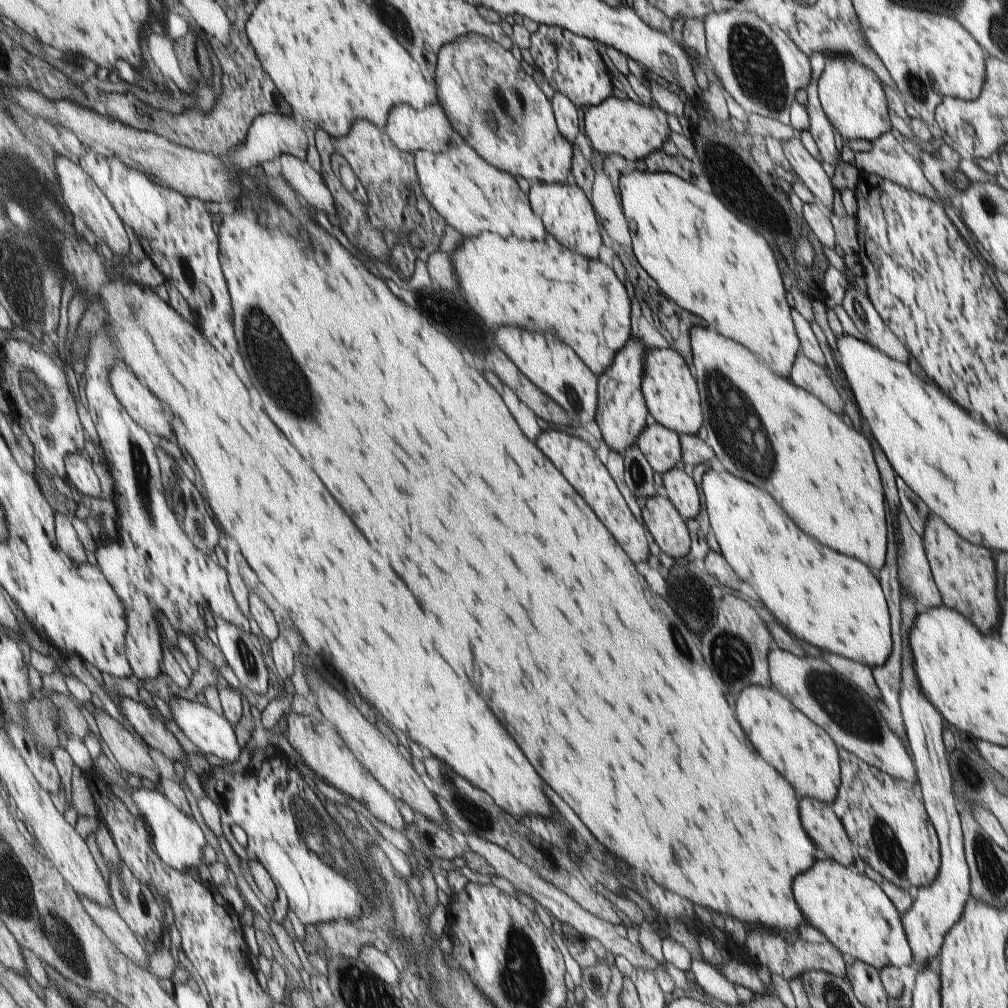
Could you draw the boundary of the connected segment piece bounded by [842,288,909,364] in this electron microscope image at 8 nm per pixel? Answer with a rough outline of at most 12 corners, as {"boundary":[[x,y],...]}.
{"boundary":[[847,288],[842,306],[868,344],[908,364],[868,296]]}

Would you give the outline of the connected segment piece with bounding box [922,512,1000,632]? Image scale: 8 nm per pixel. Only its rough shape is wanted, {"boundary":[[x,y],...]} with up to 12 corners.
{"boundary":[[930,513],[922,536],[944,606],[998,622],[987,547]]}

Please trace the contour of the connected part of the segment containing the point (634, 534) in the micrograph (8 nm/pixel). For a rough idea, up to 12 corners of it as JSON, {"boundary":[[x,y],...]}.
{"boundary":[[556,430],[536,442],[636,564],[649,544],[590,444]]}

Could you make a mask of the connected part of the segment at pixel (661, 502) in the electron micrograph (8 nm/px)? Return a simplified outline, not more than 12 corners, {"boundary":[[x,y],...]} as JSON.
{"boundary":[[658,494],[641,502],[643,521],[664,554],[683,562],[685,520]]}

